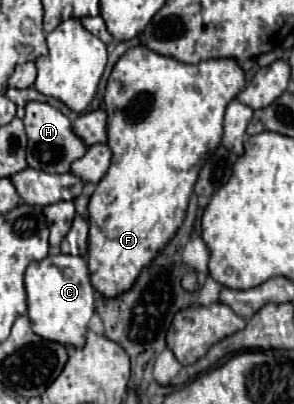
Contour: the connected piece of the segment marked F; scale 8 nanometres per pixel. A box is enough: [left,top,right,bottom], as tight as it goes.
[88,46,244,296]

